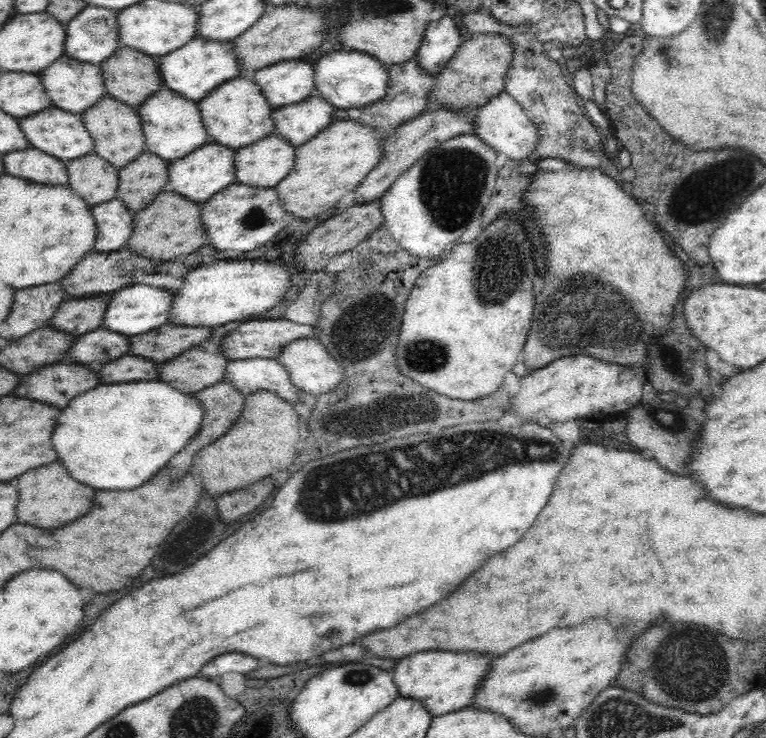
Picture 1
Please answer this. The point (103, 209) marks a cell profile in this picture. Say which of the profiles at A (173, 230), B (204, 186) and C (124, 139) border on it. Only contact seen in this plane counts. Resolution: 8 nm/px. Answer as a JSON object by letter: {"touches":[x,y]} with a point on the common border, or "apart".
{"A":{"touches":[132,229]},"B":"apart","C":"apart"}

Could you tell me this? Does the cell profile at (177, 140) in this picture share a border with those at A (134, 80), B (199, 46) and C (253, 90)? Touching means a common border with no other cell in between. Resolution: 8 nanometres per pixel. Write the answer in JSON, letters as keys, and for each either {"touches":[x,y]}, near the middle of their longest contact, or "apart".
{"A":{"touches":[151,95]},"B":{"touches":[180,93]},"C":{"touches":[203,122]}}

